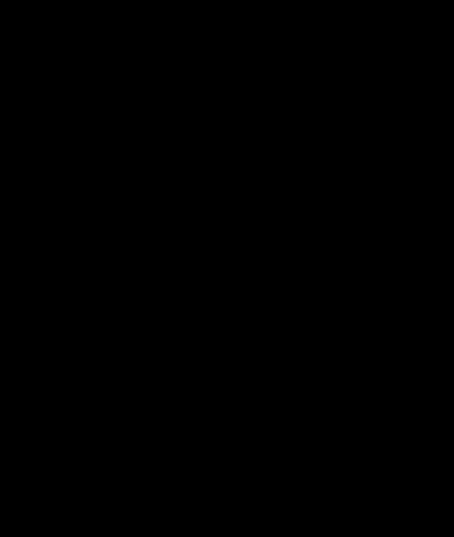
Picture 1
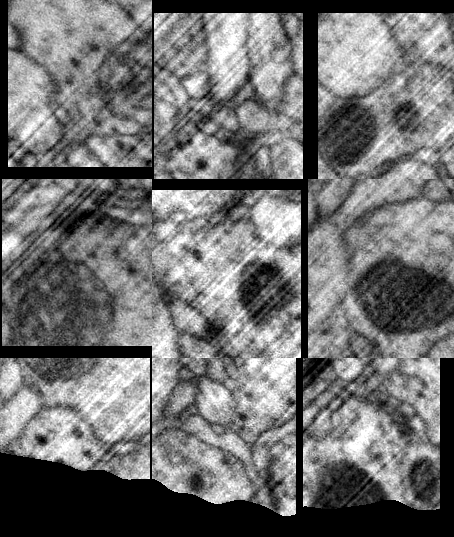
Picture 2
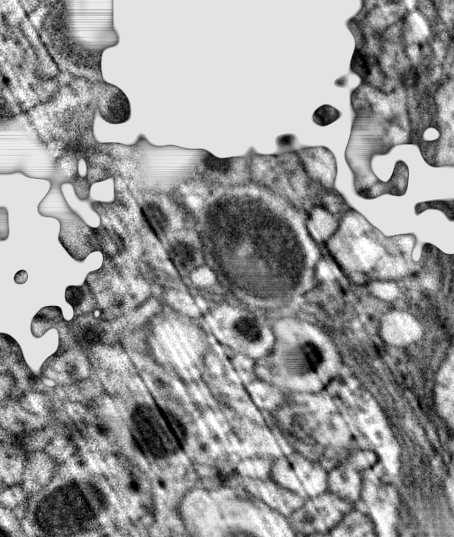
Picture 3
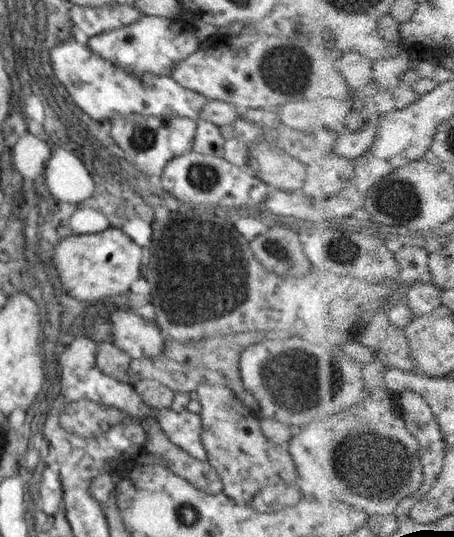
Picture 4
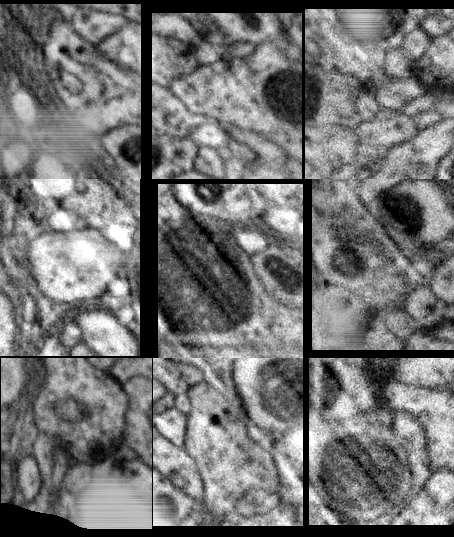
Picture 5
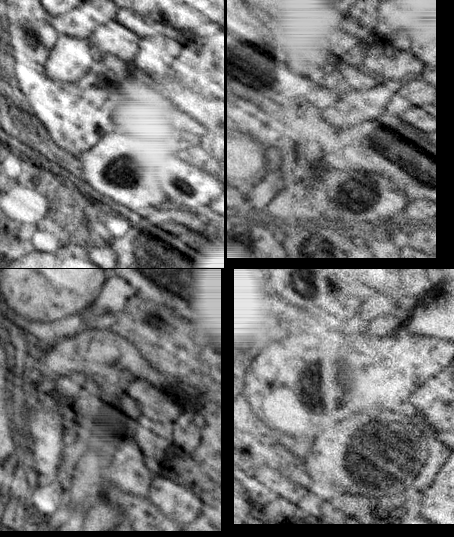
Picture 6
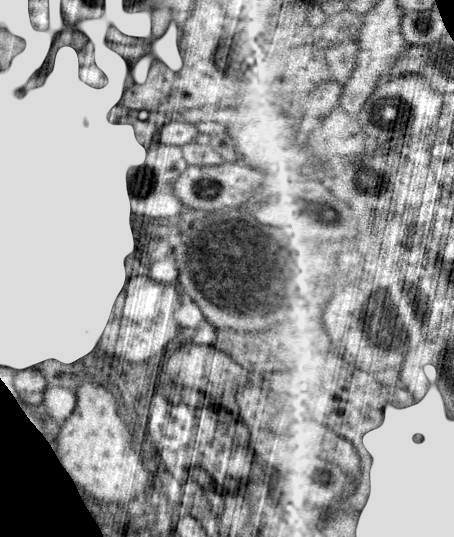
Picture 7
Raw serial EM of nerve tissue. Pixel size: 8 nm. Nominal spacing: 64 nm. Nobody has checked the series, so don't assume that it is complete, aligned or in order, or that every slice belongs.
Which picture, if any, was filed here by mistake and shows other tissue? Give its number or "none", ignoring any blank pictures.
2

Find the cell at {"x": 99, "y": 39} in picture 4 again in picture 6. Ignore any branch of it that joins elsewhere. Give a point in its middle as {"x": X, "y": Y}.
{"x": 110, "y": 39}

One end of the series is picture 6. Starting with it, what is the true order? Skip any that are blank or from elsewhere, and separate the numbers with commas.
6, 3, 7, 5, 4

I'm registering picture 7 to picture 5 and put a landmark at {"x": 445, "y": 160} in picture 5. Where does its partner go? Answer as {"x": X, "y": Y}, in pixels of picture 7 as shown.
{"x": 406, "y": 27}

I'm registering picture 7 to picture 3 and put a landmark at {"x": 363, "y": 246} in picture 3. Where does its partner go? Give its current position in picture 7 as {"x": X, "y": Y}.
{"x": 140, "y": 313}

